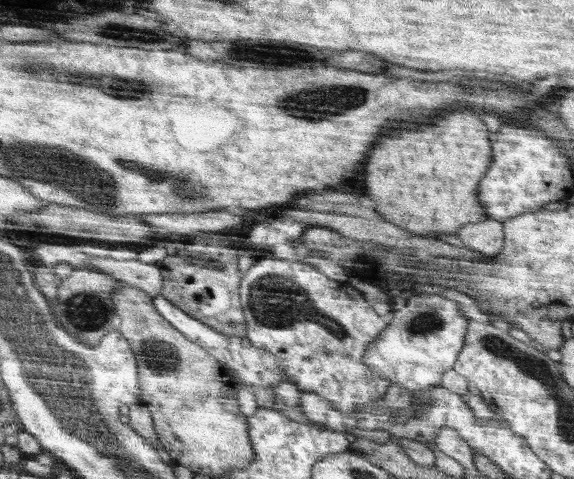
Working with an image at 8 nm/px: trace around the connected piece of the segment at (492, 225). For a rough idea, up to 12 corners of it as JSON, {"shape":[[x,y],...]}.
{"shape":[[484,220],[459,228],[466,249],[490,256],[504,248],[503,224]]}

